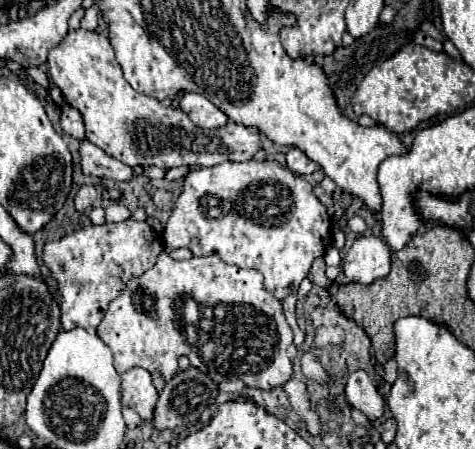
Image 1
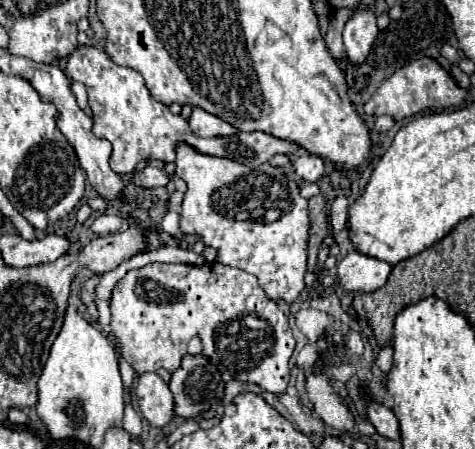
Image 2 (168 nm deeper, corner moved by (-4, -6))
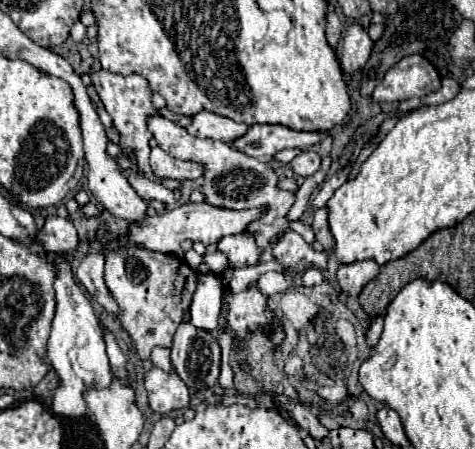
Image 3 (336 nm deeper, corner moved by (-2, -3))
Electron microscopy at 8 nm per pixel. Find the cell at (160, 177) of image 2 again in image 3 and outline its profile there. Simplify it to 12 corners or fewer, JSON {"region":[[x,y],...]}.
{"region":[[152,149],[156,179],[184,181],[202,177],[202,167]]}

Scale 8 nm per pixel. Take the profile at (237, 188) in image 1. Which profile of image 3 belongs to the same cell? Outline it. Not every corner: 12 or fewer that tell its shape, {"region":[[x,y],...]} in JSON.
{"region":[[150,117],[162,151],[204,167],[200,193],[222,209],[260,209],[244,229],[292,279],[326,269],[290,229],[296,195],[270,163]]}

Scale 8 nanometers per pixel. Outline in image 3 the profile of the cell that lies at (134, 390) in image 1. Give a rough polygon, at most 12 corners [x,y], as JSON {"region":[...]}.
{"region":[[148,371],[150,409],[168,415],[190,403],[174,373]]}

